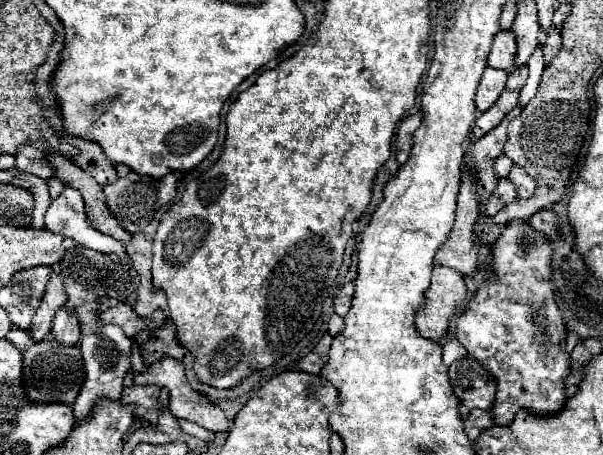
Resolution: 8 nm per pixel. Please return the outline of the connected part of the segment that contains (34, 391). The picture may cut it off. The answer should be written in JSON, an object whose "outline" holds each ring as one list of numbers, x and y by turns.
{"outline":[[46,337,24,351,24,389,30,401,36,403,66,403,72,405,84,383,84,361,78,345,64,345,54,337]]}

